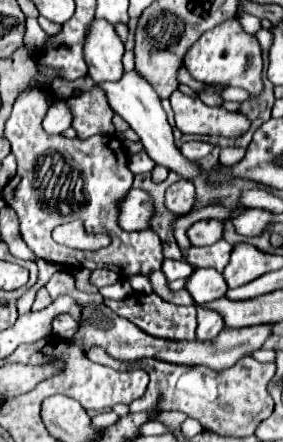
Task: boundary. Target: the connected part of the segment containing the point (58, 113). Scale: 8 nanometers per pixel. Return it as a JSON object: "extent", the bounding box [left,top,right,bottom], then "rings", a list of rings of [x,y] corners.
{"extent":[44,101,72,134],"rings":[[[55,101],[44,118],[44,128],[50,134],[60,134],[70,126],[72,126],[72,112],[65,102]]]}

